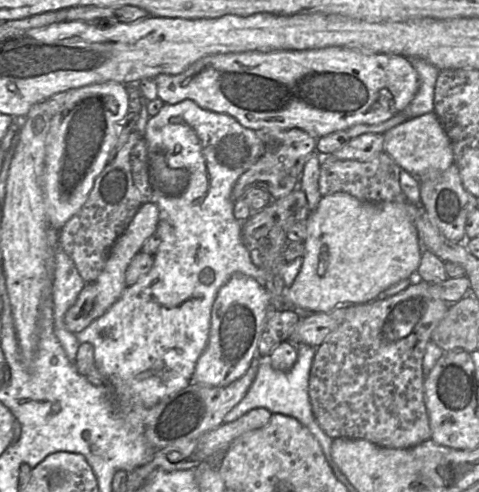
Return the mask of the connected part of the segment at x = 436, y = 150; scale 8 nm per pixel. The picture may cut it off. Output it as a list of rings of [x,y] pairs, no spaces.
[[[434,112],[409,119],[382,134],[384,151],[419,180],[429,172],[443,172],[455,163],[451,141]]]

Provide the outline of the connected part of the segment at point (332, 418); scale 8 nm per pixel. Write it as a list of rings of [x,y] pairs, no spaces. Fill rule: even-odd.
[[[417,277],[402,292],[352,304],[354,309],[337,329],[317,347],[309,378],[309,397],[322,430],[335,438],[363,439],[387,448],[411,448],[431,439],[425,404],[423,358],[432,333],[450,304],[430,293],[430,284]]]

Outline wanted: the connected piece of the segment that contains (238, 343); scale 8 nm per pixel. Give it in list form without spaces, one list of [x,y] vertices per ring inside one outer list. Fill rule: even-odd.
[[[235,273],[219,289],[211,310],[208,344],[198,359],[193,382],[212,387],[225,387],[242,377],[255,358],[267,314],[271,309],[271,294],[258,281]]]

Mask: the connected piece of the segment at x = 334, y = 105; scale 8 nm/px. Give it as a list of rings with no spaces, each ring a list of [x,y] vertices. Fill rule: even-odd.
[[[342,47],[212,54],[180,74],[159,74],[154,79],[158,98],[165,104],[190,99],[203,109],[230,115],[255,131],[299,128],[315,138],[358,124],[383,123],[402,112],[419,88],[410,59]]]

